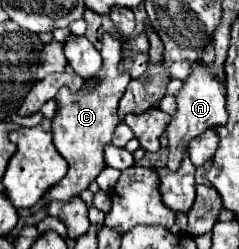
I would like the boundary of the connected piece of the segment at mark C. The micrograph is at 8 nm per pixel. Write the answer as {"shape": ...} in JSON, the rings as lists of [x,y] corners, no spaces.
{"shape":[[[105,34],[101,56],[103,56],[103,68],[99,72],[101,82],[91,94],[79,94],[79,92],[71,94],[67,88],[61,88],[57,94],[57,114],[53,118],[53,140],[55,140],[55,148],[59,150],[59,154],[67,160],[69,172],[59,184],[55,184],[45,194],[43,200],[37,202],[35,208],[21,210],[21,216],[31,216],[37,210],[47,208],[51,204],[51,200],[69,202],[71,198],[75,198],[83,190],[87,190],[89,184],[101,174],[101,170],[107,168],[103,150],[105,150],[105,146],[109,146],[113,142],[113,132],[115,132],[117,124],[121,122],[117,116],[117,104],[119,104],[121,96],[125,94],[125,88],[131,78],[127,76],[125,68],[121,66],[121,42],[119,40]]]}

